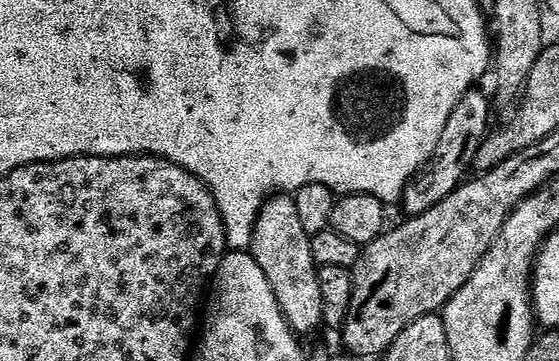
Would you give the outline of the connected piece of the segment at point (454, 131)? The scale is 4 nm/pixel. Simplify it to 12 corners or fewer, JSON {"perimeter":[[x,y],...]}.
{"perimeter":[[468,89],[426,168],[399,205],[431,211],[466,180],[491,129],[489,101]]}

